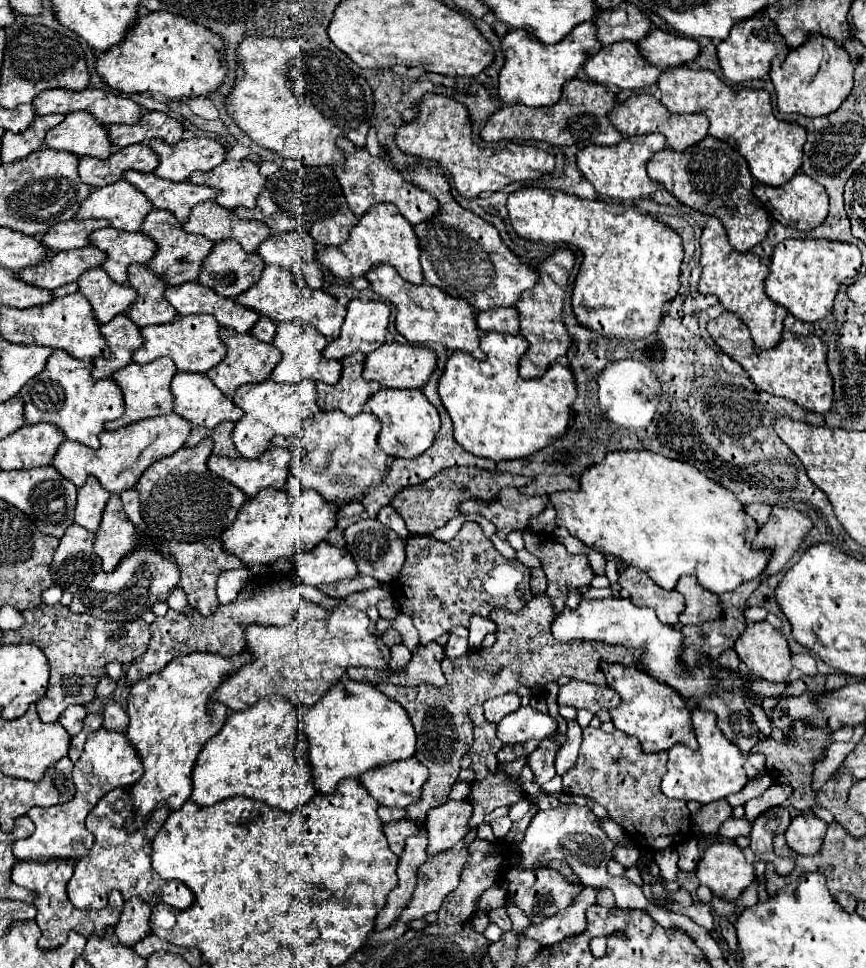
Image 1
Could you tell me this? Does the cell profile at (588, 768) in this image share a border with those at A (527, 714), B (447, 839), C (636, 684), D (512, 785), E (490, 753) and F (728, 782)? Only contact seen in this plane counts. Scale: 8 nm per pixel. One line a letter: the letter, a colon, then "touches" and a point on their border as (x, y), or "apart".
A: apart
B: apart
C: touches (639, 742)
D: apart
E: apart
F: touches (661, 780)

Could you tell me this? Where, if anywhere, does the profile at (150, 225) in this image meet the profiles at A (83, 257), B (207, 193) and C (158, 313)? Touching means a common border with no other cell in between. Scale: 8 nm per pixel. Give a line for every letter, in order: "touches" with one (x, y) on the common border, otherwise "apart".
A: apart
B: touches (171, 213)
C: touches (157, 274)

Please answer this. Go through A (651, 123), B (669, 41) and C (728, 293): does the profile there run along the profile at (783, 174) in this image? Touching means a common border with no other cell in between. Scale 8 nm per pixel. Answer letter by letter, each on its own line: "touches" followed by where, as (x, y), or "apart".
A: touches (687, 113)
B: touches (672, 66)
C: apart

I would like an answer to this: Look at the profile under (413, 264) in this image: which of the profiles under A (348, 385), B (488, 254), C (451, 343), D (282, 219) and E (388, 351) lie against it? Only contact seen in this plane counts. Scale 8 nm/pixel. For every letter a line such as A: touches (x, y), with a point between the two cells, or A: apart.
A: apart
B: touches (420, 253)
C: touches (397, 273)
D: touches (349, 236)
E: apart

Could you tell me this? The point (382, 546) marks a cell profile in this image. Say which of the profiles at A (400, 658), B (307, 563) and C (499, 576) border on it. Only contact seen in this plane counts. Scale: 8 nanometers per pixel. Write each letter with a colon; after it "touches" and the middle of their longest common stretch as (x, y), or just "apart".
A: apart
B: touches (353, 559)
C: touches (404, 562)

